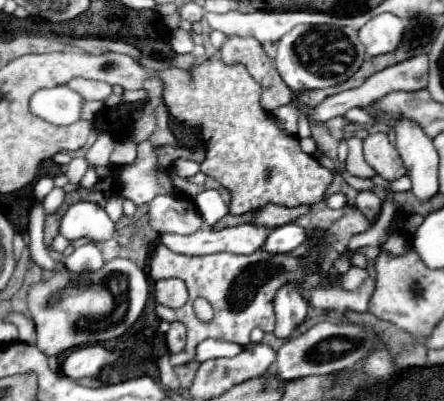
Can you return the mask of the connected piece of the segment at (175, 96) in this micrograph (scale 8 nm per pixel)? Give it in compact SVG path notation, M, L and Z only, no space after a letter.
M207 59L191 75L183 69L155 73L165 83L163 97L171 117L201 127L207 147L207 159L201 163L201 171L231 191L231 213L253 213L267 203L297 207L325 199L333 173L313 155L303 153L297 137L279 131L273 117L259 105L259 83L253 81L243 65L229 67L219 59Z

